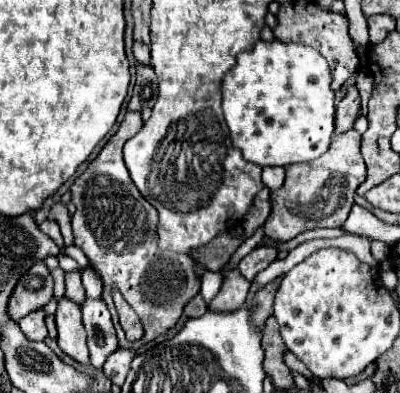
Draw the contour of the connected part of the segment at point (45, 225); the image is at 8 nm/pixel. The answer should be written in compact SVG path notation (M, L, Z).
M47 219L47 221L43 221L43 223L41 223L41 227L39 227L39 229L41 229L45 235L49 235L49 237L59 245L59 247L63 247L63 237L61 237L59 225L57 225L55 221L49 221L49 219Z

